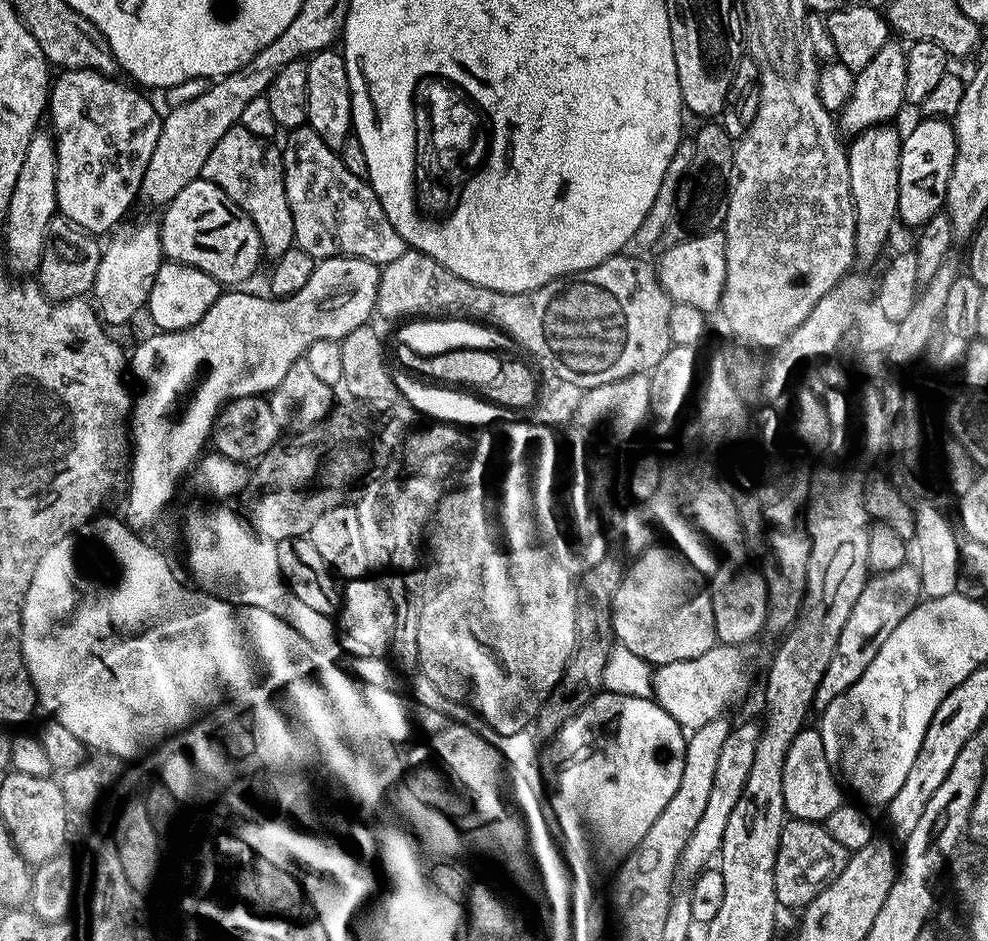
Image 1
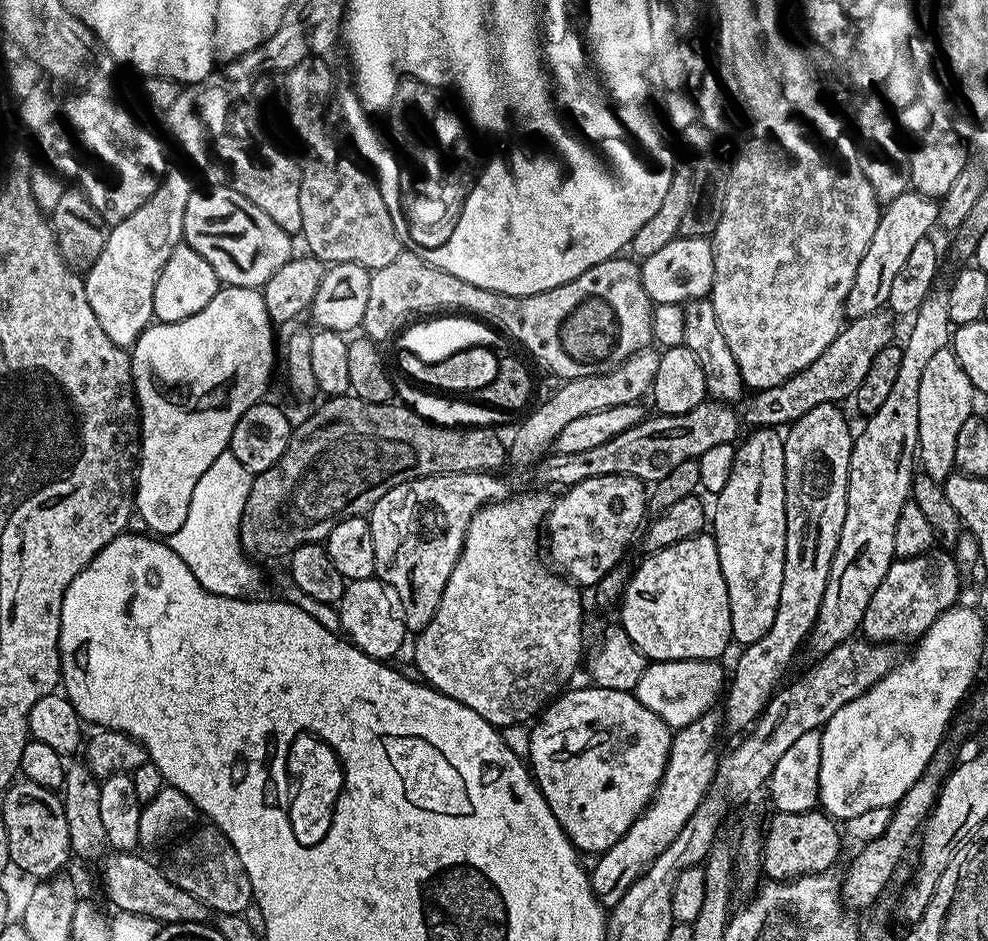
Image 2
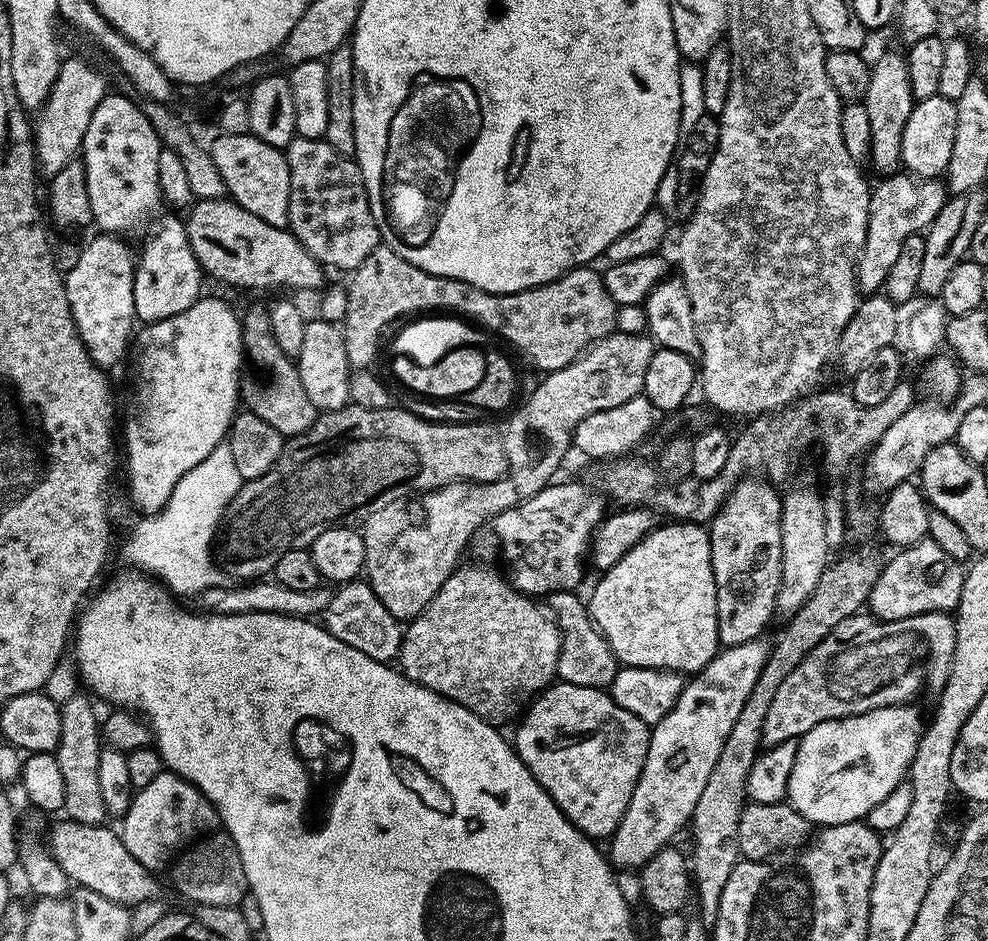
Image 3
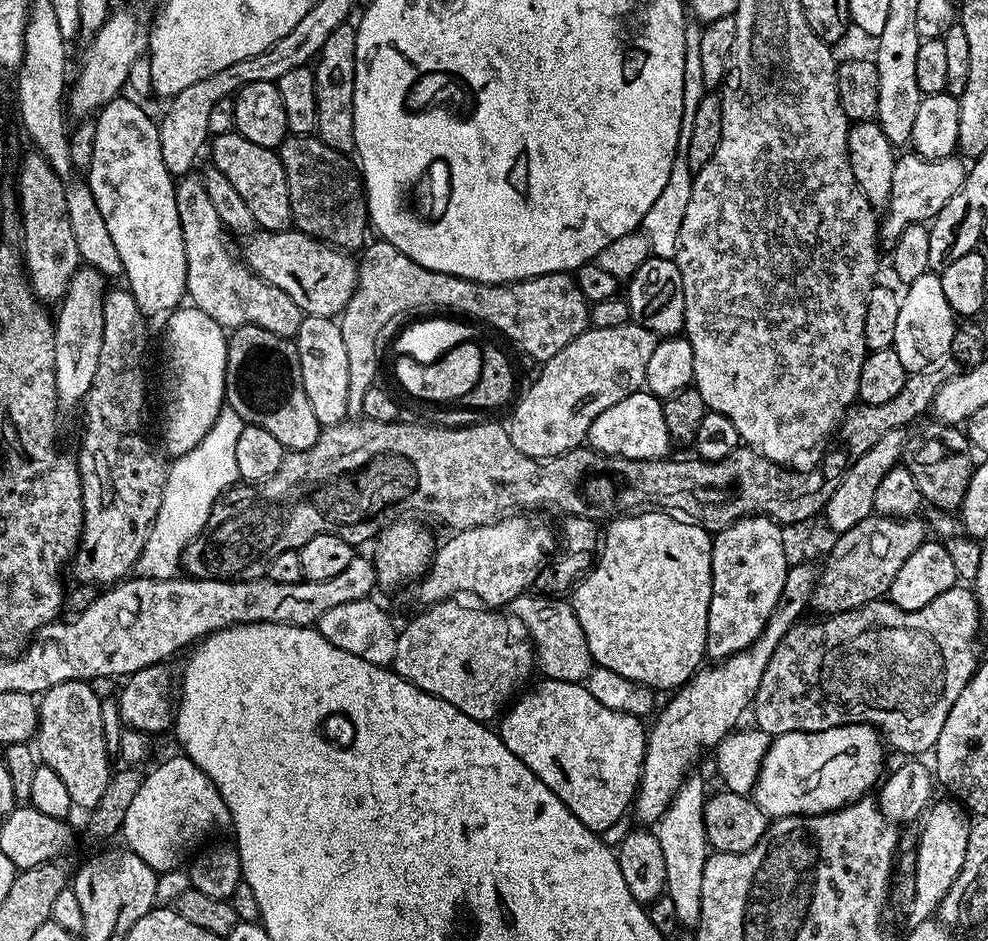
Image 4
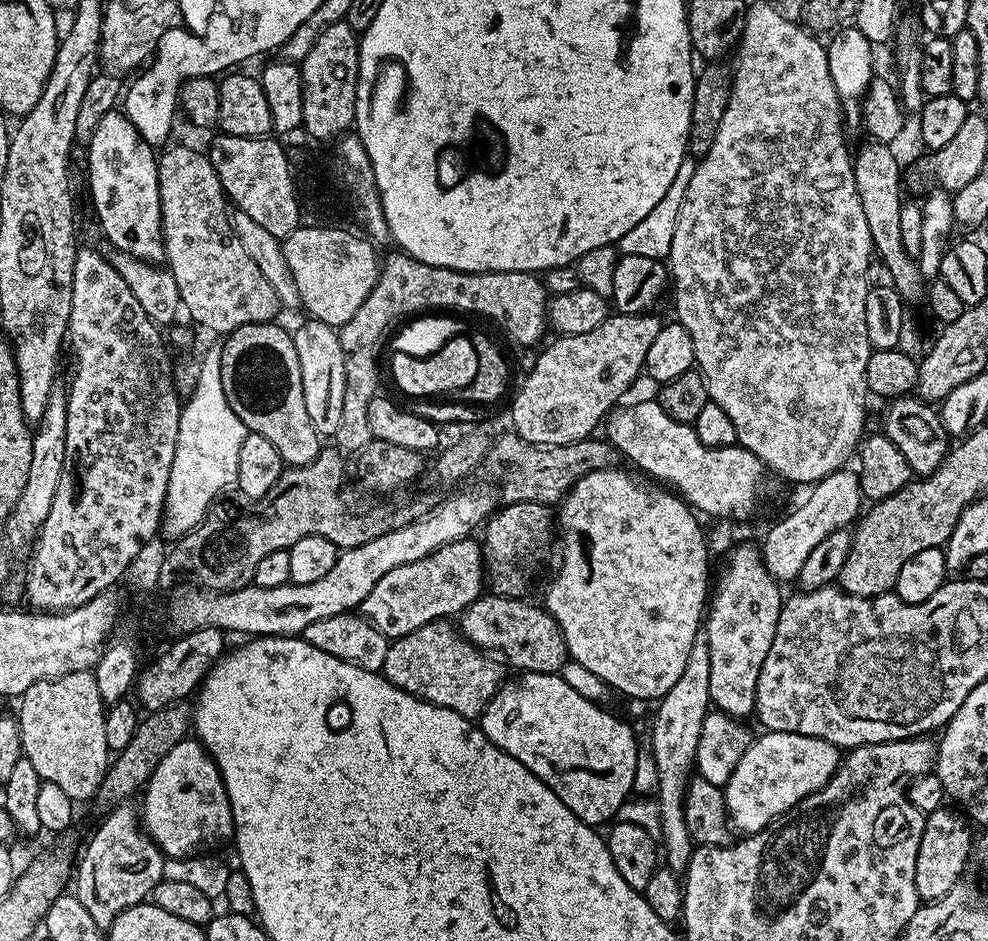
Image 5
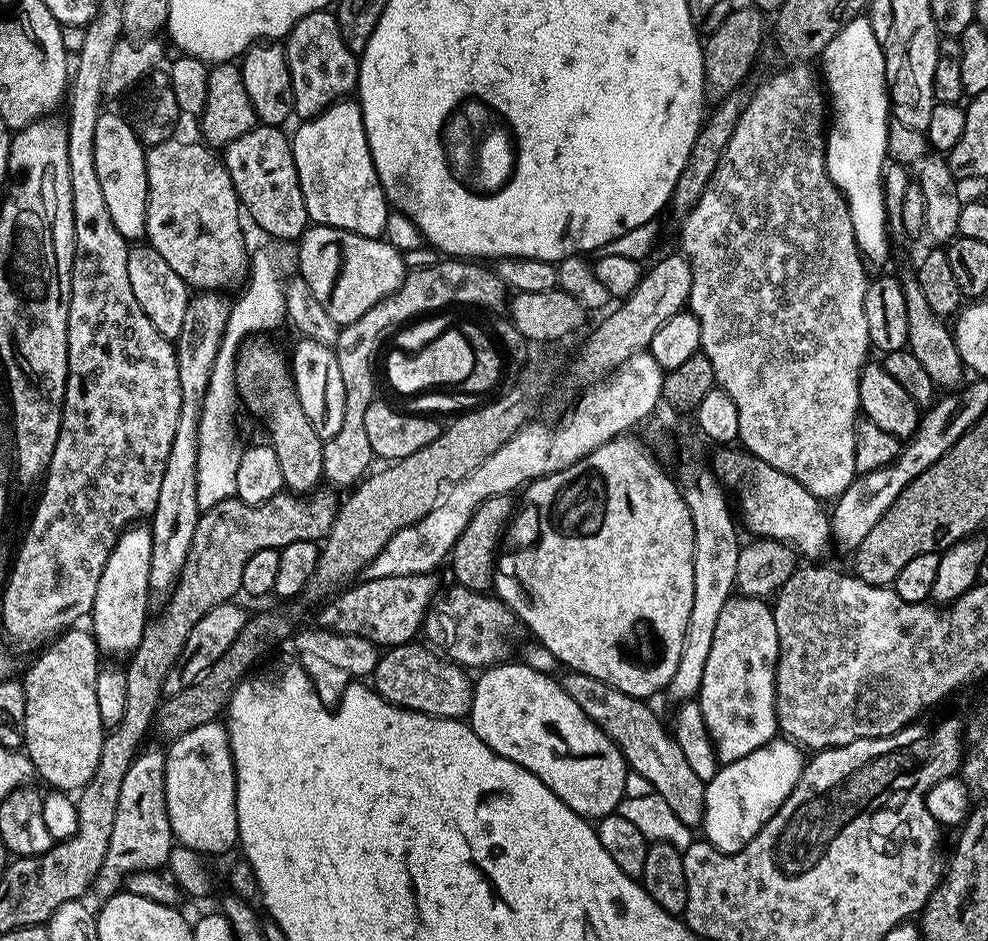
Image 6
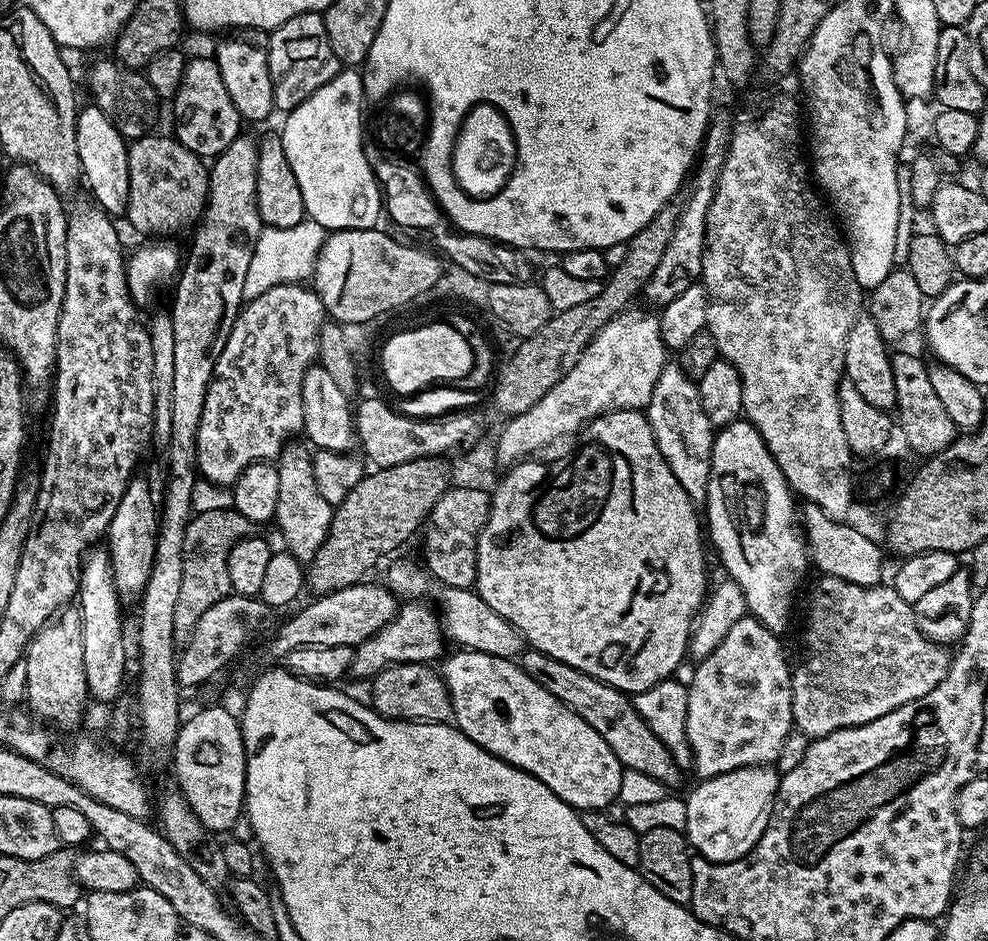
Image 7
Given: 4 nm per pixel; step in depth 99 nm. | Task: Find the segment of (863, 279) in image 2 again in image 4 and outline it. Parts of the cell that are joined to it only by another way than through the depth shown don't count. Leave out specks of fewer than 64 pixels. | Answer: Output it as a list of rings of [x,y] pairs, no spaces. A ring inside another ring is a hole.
[[[911,150],[905,152],[905,156],[903,153],[896,157],[894,179],[890,182],[890,198],[883,213],[884,221],[881,219],[878,224],[878,240],[884,246],[898,242],[898,234],[902,234],[906,226],[932,221],[938,210],[942,210],[942,206],[946,206],[946,202],[950,202],[950,198],[958,194],[964,181],[966,164],[959,155],[927,160]]]

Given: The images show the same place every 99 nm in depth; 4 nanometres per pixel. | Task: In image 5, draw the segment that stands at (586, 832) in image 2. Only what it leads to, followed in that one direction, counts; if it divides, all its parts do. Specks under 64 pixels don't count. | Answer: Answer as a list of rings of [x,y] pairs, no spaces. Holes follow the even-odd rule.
[[[526,672],[517,677],[501,684],[494,698],[490,698],[478,717],[478,727],[494,746],[533,772],[577,818],[593,826],[607,825],[623,806],[624,799],[634,792],[634,770],[640,757],[635,734],[614,713],[588,701],[555,672]]]

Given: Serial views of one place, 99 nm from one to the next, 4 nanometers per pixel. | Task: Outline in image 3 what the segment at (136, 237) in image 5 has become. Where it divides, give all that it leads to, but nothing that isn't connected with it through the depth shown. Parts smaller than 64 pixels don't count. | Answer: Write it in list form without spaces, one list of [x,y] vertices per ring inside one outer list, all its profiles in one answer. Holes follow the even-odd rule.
[[[109,94],[94,110],[94,118],[84,135],[82,159],[86,190],[93,221],[108,220],[115,208],[132,216],[144,216],[161,207],[158,158],[162,151],[160,135],[146,118],[139,103]],[[166,217],[161,222],[160,229],[145,242],[144,249],[138,252],[138,264],[142,274],[134,278],[134,306],[137,321],[151,322],[177,316],[195,300],[201,299],[202,269],[188,241],[188,230],[183,219]]]

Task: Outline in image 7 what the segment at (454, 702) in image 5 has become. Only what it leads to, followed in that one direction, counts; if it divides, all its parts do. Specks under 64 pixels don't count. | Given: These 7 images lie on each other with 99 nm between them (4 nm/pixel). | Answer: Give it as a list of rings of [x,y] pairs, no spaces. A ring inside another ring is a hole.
[[[392,664],[370,681],[371,707],[387,720],[413,722],[448,722],[452,720],[452,703],[444,677],[432,664]]]

